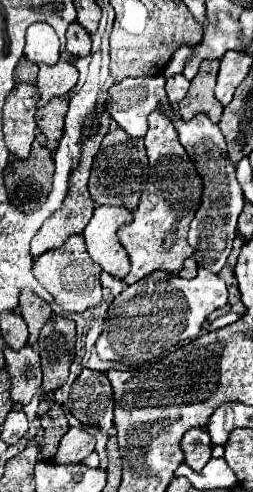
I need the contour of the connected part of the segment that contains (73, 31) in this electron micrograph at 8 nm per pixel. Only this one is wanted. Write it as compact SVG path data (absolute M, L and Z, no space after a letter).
M77 21L71 23L69 29L67 29L65 49L73 57L87 57L91 53L91 37L89 37L89 33Z

